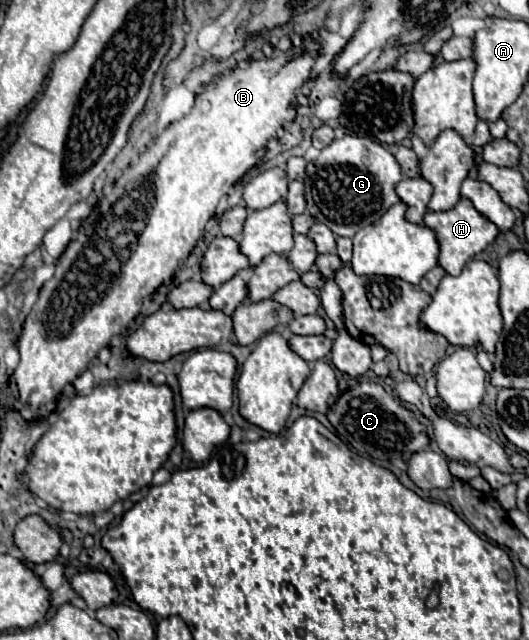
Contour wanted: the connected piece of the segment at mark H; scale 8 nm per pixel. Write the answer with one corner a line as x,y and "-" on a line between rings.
461,198
459,204
447,212
427,212
423,216
423,224
435,232
437,242
439,242
439,266
443,266
443,270
451,276
459,276
463,266
475,254
485,250
499,234
497,226
485,216
481,216
467,198

